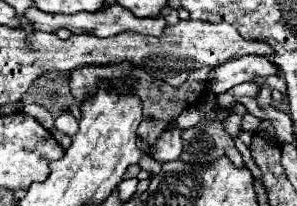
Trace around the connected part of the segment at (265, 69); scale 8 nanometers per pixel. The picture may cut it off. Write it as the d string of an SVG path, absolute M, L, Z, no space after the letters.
M259 55L233 57L227 63L221 63L209 71L209 89L215 95L231 91L235 85L253 79L253 75L279 75L277 67Z

